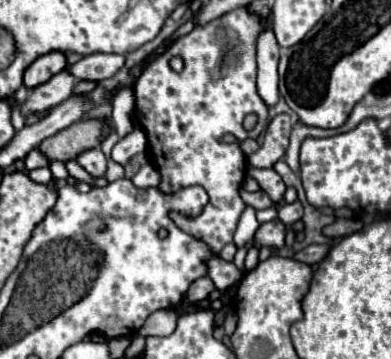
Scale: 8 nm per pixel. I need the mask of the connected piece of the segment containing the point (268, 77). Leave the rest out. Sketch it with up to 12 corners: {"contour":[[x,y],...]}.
{"contour":[[271,24],[257,40],[257,94],[279,100],[279,44]]}

